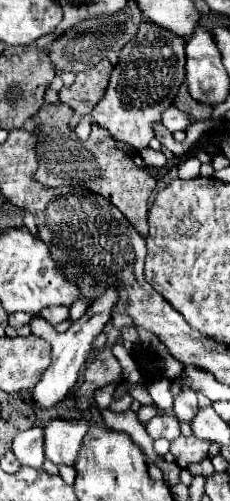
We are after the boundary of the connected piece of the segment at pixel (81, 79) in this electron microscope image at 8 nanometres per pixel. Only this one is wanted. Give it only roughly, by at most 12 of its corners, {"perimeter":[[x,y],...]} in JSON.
{"perimeter":[[102,60],[78,72],[58,100],[72,110],[90,114],[110,82],[112,64]]}

